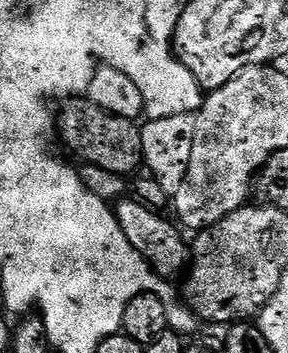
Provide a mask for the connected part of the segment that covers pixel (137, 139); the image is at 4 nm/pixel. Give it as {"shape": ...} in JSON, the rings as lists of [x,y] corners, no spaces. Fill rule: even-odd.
{"shape":[[[71,99],[61,106],[56,129],[82,163],[121,175],[134,175],[143,168],[144,139],[137,120],[112,115],[86,99]]]}

